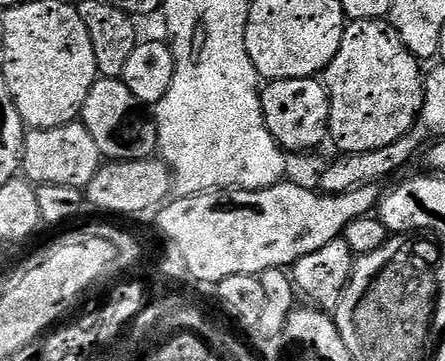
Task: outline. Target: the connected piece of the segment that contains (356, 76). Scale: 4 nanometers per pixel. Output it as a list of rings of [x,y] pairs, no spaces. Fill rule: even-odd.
[[[386,19],[352,20],[343,29],[341,46],[321,73],[329,98],[327,135],[343,154],[392,146],[416,127],[423,104],[424,69]]]

